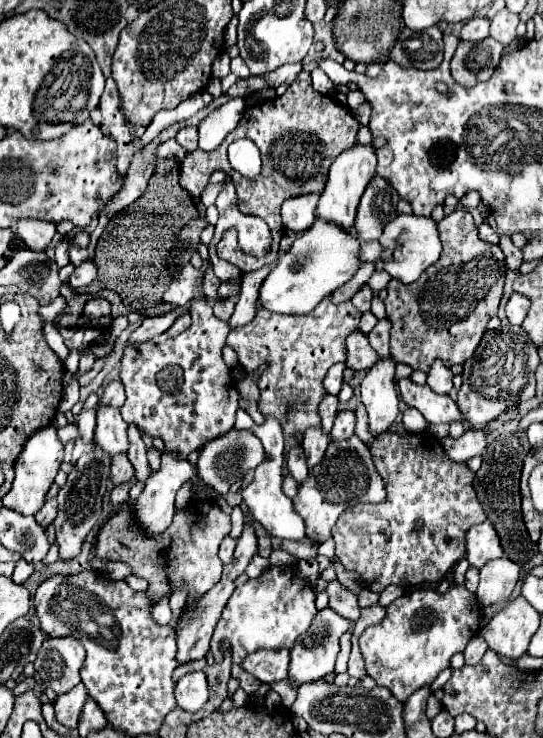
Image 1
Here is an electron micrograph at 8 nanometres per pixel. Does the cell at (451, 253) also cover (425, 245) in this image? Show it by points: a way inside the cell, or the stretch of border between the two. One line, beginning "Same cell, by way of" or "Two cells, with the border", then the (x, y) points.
Two cells, with the border (391, 279), (398, 280), (405, 287), (409, 287), (432, 264), (435, 264), (440, 259), (442, 243), (438, 234), (438, 223)

